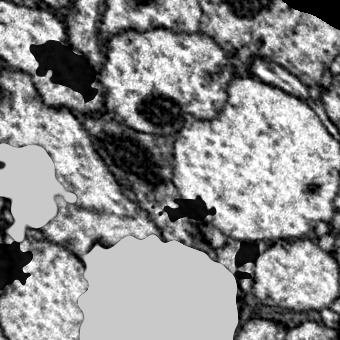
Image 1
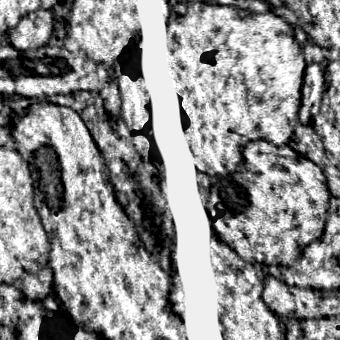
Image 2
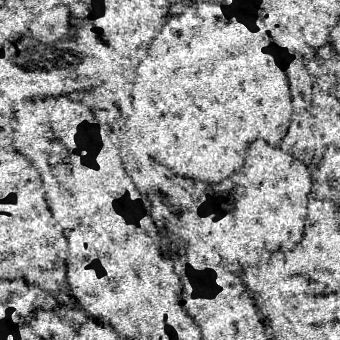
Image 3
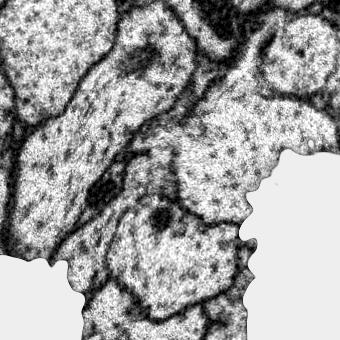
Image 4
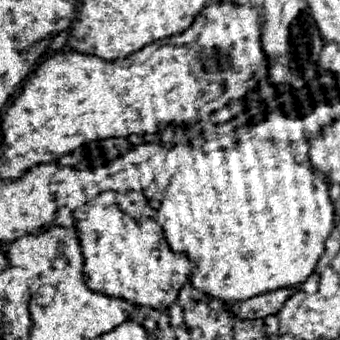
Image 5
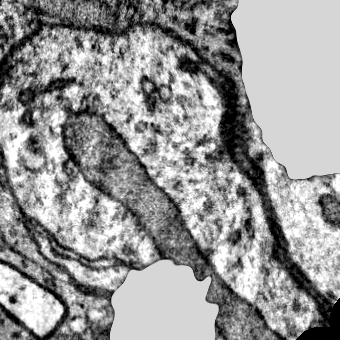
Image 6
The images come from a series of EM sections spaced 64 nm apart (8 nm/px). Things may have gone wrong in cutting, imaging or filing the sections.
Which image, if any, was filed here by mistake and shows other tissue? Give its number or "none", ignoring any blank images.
6

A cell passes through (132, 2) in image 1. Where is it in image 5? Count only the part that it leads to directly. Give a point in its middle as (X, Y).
(65, 315)

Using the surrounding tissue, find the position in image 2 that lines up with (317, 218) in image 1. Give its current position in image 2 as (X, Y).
(187, 16)

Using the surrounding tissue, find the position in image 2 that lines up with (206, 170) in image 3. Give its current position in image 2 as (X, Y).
(210, 167)

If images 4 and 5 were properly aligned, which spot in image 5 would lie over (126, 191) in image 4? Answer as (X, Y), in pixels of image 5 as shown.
(120, 174)

